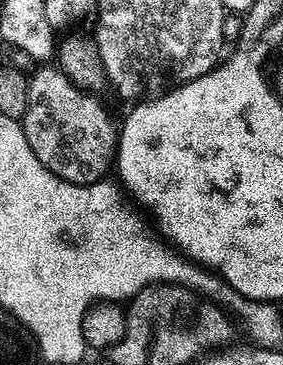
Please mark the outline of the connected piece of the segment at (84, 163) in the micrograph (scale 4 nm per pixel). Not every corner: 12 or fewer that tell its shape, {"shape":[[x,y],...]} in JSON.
{"shape":[[57,66],[29,76],[21,117],[56,177],[98,183],[118,131]]}

